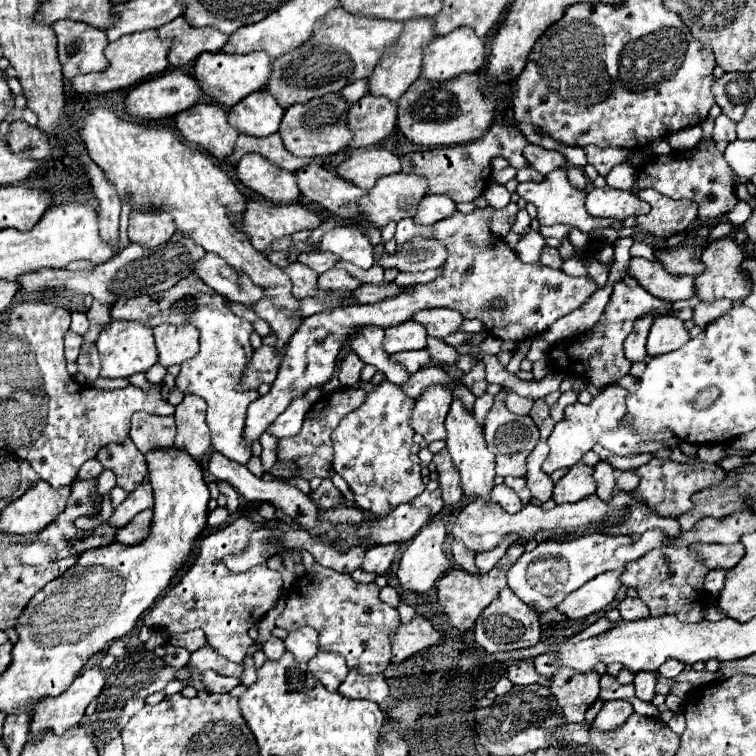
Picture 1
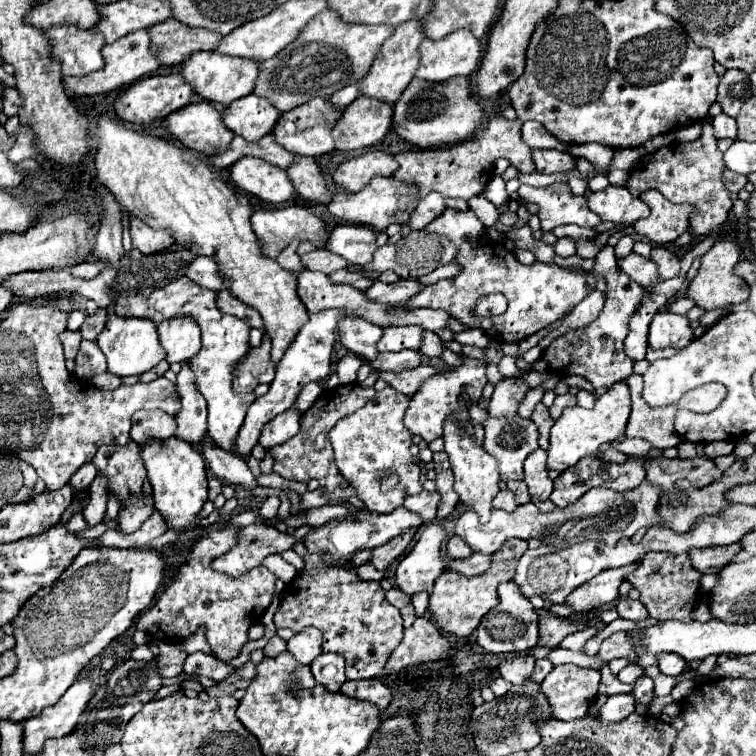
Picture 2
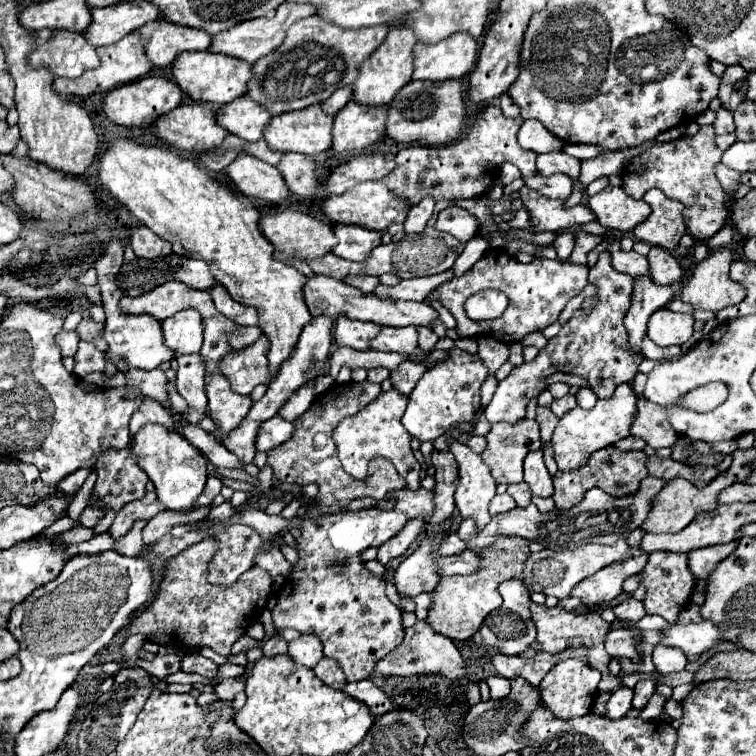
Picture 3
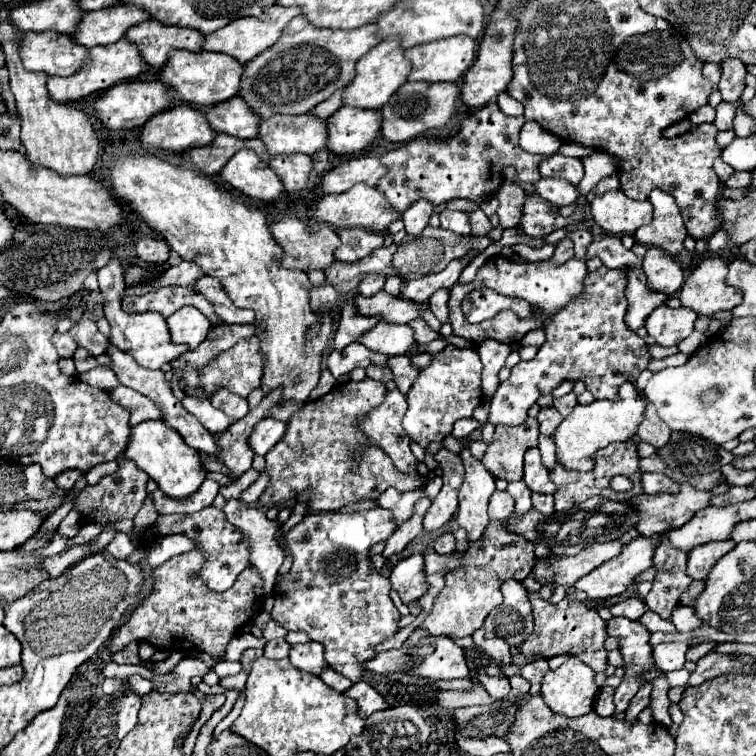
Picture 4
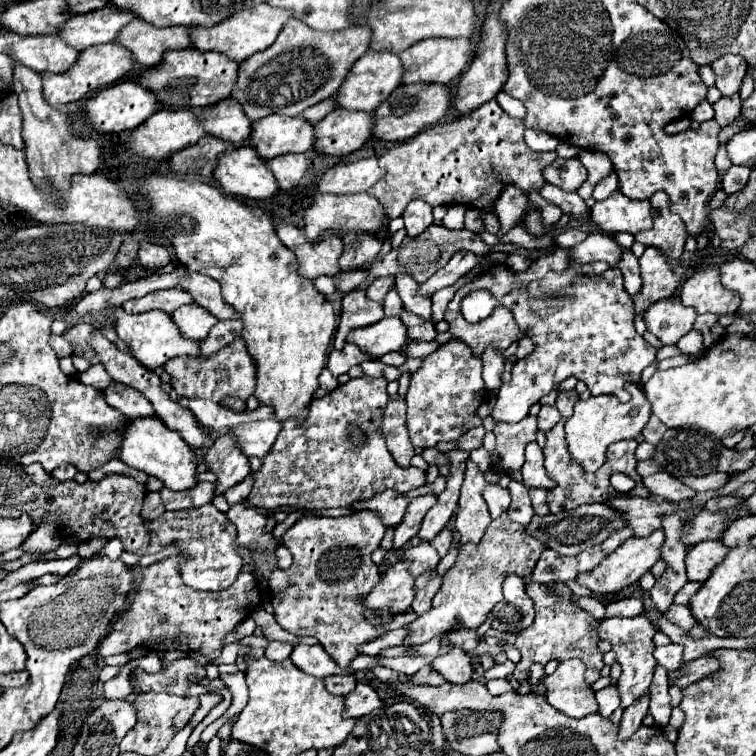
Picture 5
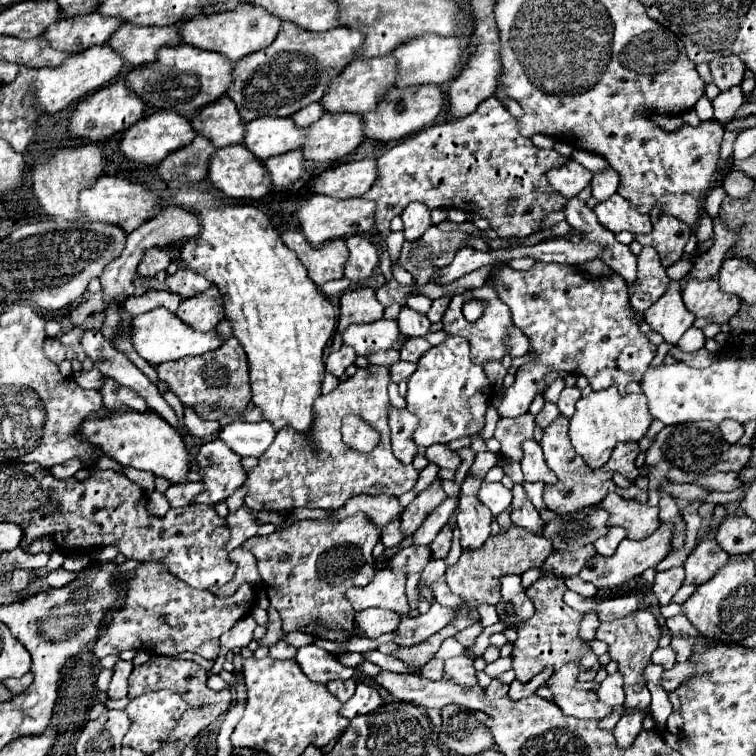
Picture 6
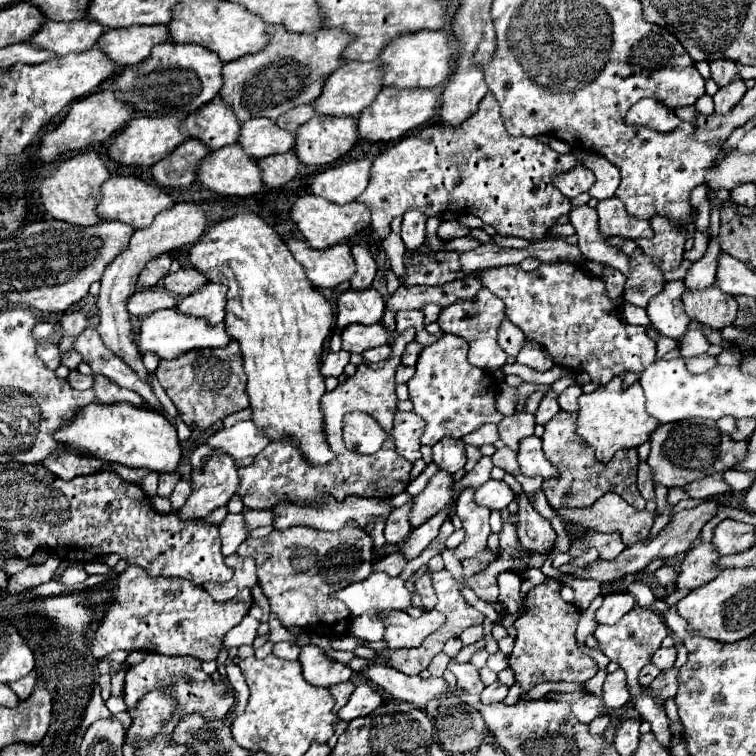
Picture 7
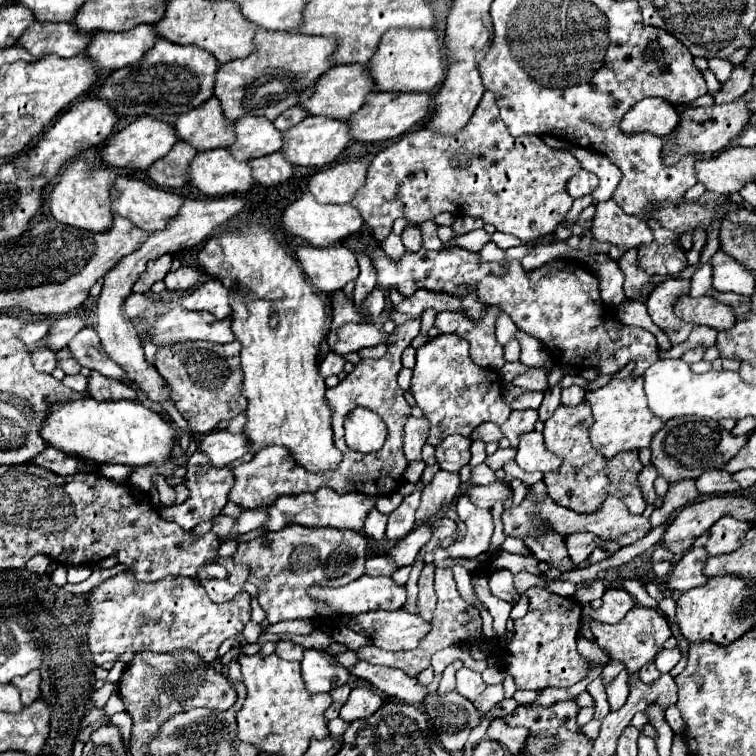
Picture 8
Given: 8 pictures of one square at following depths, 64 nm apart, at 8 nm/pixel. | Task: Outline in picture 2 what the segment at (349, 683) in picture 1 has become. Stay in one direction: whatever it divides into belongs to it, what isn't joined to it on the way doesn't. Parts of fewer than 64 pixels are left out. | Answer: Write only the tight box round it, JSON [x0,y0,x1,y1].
[340,678,390,710]

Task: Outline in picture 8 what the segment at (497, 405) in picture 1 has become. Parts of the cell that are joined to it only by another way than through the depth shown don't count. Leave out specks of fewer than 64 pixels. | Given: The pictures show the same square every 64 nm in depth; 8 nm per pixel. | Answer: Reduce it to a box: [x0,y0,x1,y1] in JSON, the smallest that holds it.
[500,410,538,448]

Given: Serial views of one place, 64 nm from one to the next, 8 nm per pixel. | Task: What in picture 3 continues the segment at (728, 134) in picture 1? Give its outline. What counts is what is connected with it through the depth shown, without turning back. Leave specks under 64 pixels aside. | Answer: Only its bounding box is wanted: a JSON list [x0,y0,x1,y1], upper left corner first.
[714,108,736,134]

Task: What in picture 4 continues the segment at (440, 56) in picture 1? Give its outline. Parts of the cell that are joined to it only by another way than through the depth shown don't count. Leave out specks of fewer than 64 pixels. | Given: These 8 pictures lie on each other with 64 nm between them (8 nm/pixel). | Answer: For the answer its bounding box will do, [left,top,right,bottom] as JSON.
[406,36,476,82]

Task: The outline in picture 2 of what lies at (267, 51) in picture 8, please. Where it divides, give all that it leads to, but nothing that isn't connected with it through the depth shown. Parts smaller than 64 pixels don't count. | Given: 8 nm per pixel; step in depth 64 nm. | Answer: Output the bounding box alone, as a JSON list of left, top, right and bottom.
[254,10,394,112]

